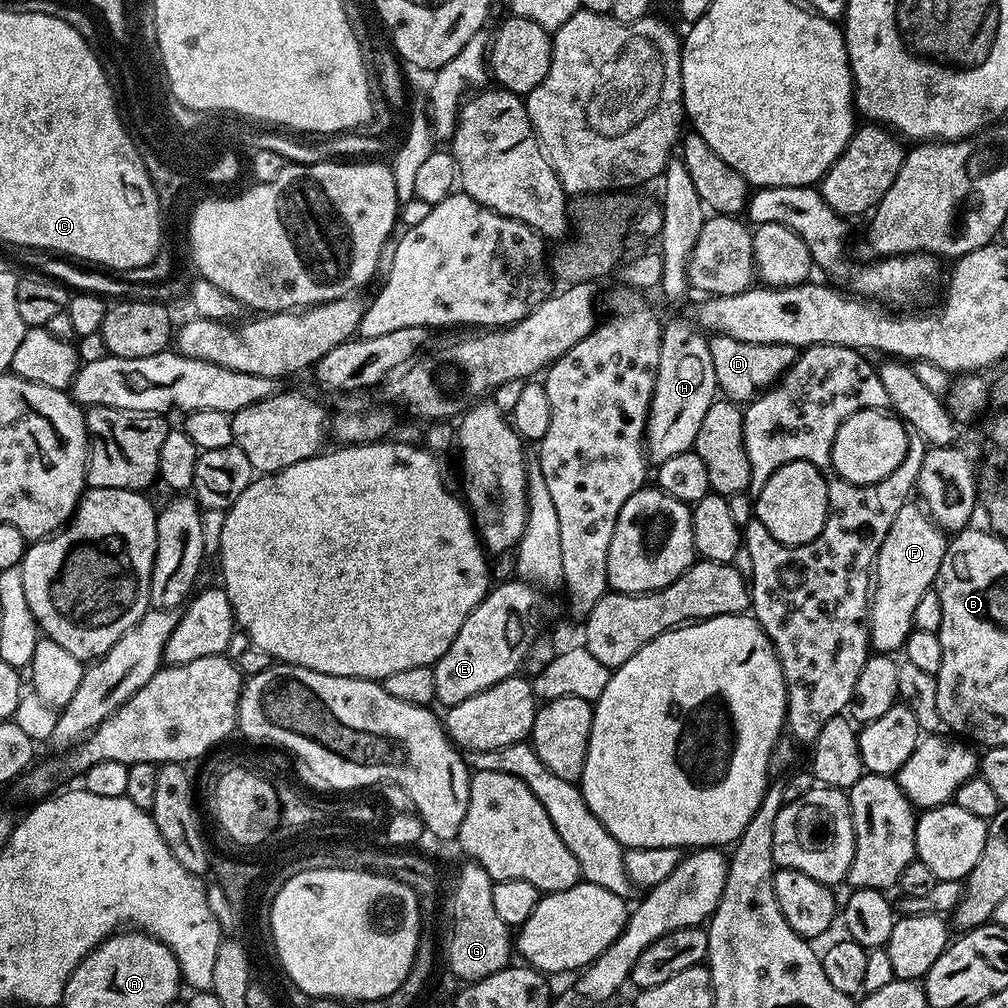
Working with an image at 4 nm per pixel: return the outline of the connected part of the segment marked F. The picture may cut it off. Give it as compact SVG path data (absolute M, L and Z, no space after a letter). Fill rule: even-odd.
M909 502L898 510L898 518L890 526L874 561L874 587L870 592L868 638L880 654L903 649L908 635L914 631L914 609L922 594L933 591L938 566L948 549L945 533L919 503Z

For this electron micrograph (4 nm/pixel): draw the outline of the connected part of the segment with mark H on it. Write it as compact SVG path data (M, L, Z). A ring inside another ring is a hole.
M691 319L688 320L672 320L669 324L667 321L660 334L658 370L654 378L654 394L648 407L648 425L644 431L646 455L656 466L666 462L666 458L674 458L674 454L693 451L698 438L698 430L702 426L702 417L718 398L714 362L710 358L710 346L708 345L709 337Z

